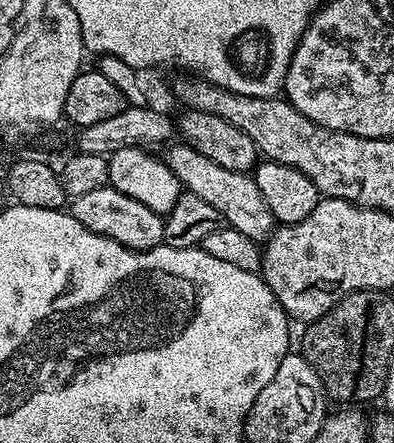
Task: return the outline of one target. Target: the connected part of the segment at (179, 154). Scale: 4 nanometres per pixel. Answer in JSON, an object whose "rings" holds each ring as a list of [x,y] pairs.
{"rings":[[[184,143],[170,144],[165,151],[163,160],[166,167],[181,180],[182,186],[188,192],[199,195],[199,199],[211,203],[211,207],[219,211],[228,228],[243,231],[247,239],[258,243],[264,242],[274,231],[275,222],[267,207],[267,199],[259,195],[259,187],[250,174],[227,171],[227,167],[219,167],[219,163],[207,159],[207,155],[199,155],[199,151],[195,151],[190,145]]]}

